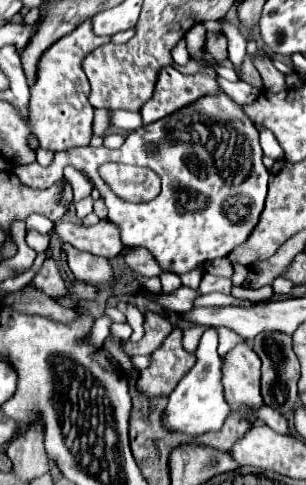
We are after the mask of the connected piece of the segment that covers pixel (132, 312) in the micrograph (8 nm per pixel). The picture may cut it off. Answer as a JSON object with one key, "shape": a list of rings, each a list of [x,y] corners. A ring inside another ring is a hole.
{"shape":[[[118,302],[116,308],[126,316],[126,322],[134,330],[134,334],[130,336],[130,340],[140,340],[142,332],[144,332],[144,328],[142,328],[142,312],[134,304],[128,304],[128,302]]]}

